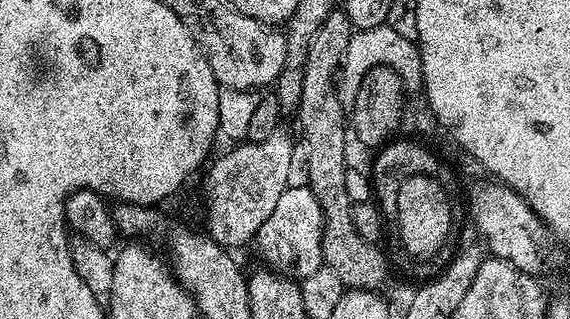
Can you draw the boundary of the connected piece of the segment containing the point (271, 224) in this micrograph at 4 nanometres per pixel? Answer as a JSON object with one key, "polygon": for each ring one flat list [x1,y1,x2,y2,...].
{"polygon":[[309,186,286,187,284,196,276,203,272,216,260,224,256,239,258,254,269,269,286,275,287,278,301,280,312,276,316,268,324,265,322,261,322,213,316,196]]}

